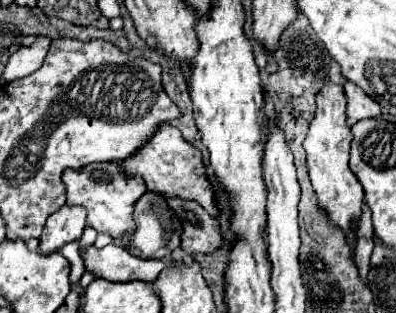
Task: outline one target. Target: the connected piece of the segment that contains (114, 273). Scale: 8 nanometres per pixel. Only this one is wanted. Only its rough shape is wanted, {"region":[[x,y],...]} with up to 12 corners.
{"region":[[121,245],[83,249],[85,271],[107,281],[155,281],[167,261],[137,259]]}

